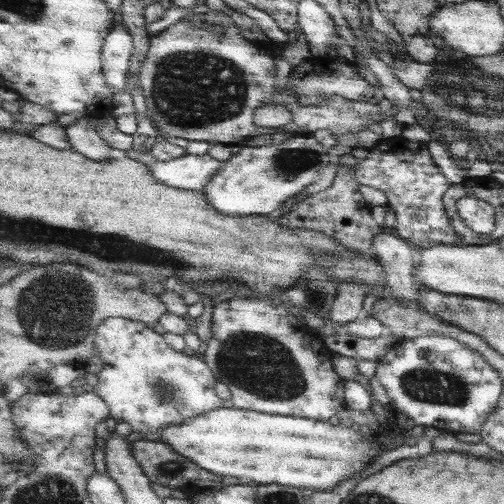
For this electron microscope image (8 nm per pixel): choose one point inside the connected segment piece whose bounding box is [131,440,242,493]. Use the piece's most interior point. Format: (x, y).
(167, 469)

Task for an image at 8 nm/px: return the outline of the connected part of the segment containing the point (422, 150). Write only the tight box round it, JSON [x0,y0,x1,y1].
[355,142,463,249]

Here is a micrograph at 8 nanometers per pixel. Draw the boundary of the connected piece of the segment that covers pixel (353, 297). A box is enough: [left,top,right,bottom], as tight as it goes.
[328,282,365,326]

